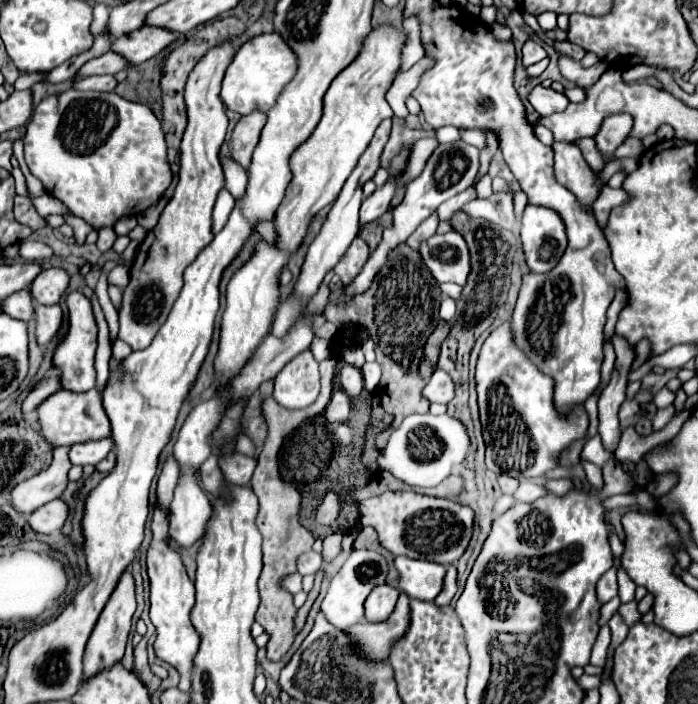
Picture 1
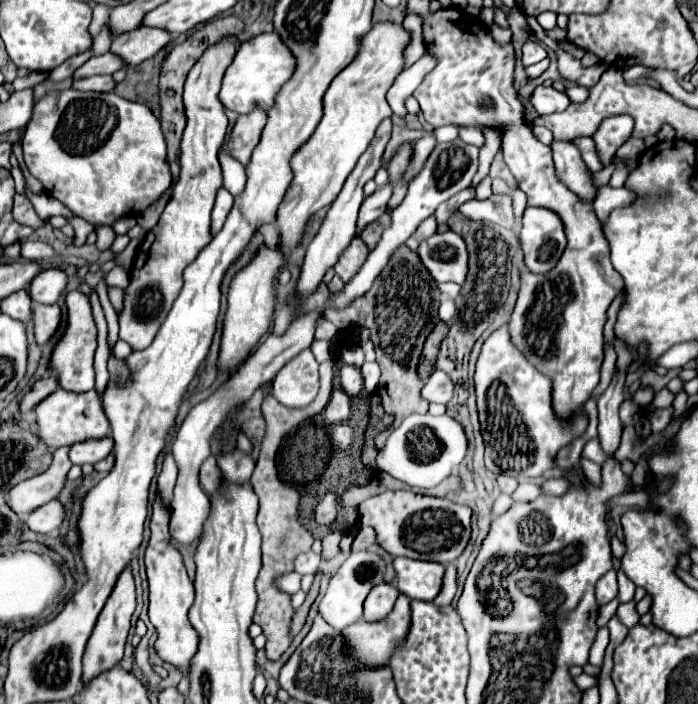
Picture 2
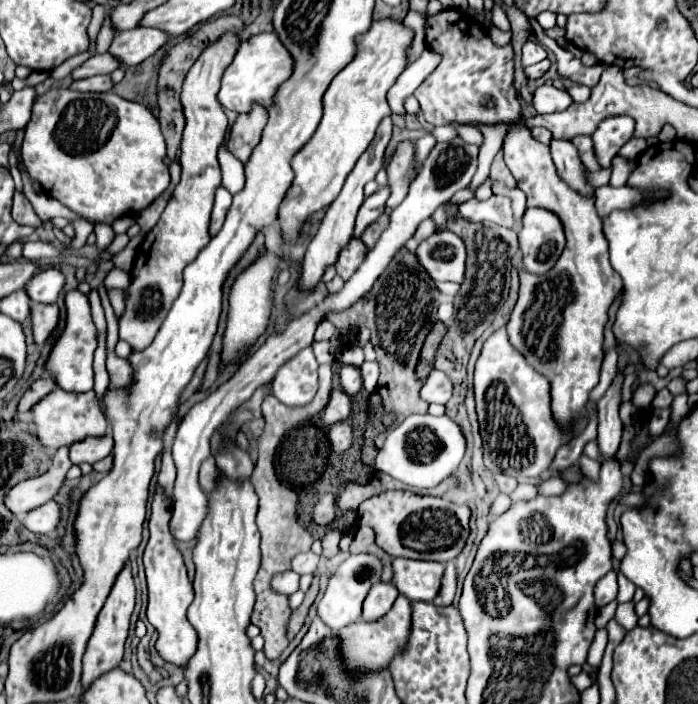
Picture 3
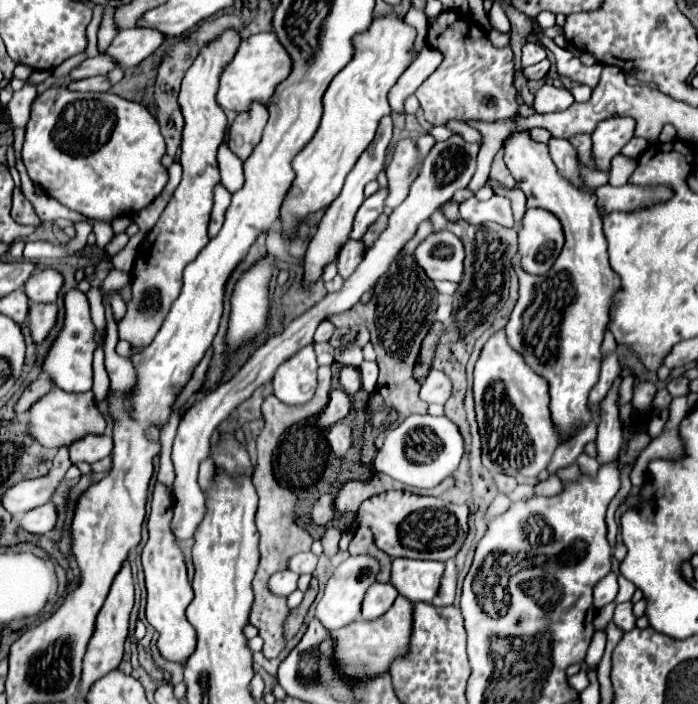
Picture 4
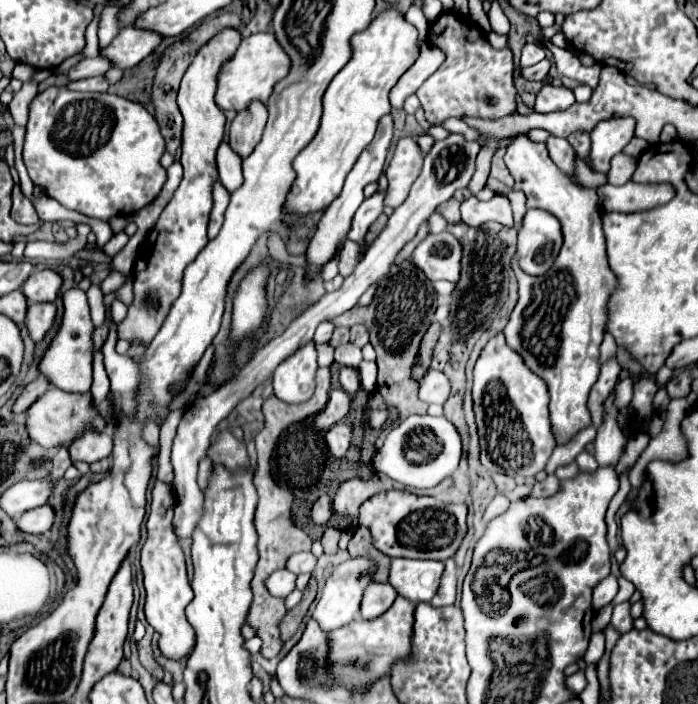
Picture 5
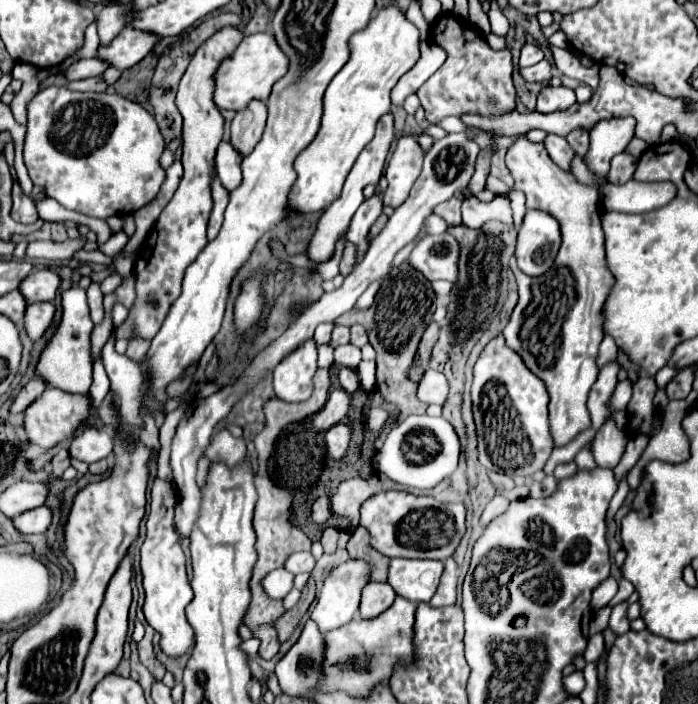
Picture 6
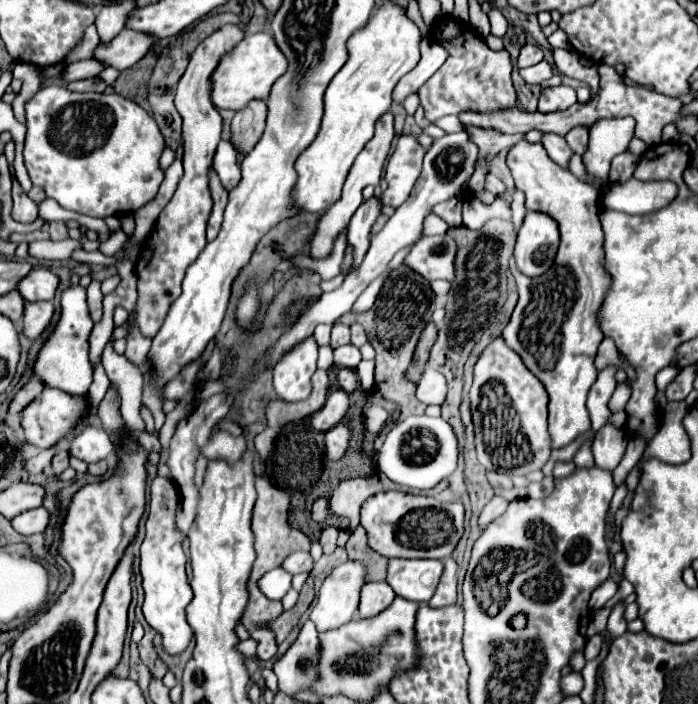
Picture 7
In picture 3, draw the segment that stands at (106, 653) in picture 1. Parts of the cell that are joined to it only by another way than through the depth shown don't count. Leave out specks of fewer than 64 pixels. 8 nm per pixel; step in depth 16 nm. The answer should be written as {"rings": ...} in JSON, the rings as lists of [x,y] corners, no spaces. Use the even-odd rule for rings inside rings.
{"rings":[[[126,564],[124,570],[120,572],[120,576],[116,578],[116,584],[96,620],[96,628],[90,636],[90,642],[86,646],[86,654],[84,654],[84,672],[82,672],[82,688],[86,688],[92,680],[96,680],[98,676],[102,676],[104,672],[108,672],[110,668],[116,668],[122,660],[124,654],[124,644],[128,638],[128,630],[130,630],[130,616],[134,612],[134,578],[130,574],[130,566]]]}

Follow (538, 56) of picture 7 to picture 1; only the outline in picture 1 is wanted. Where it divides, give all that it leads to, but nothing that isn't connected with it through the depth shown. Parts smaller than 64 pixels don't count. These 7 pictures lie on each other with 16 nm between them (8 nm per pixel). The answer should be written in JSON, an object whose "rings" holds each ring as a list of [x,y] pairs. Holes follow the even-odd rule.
{"rings":[[[528,40],[528,42],[524,44],[524,48],[522,48],[522,62],[524,62],[524,66],[536,64],[536,62],[540,62],[540,60],[546,58],[546,56],[548,56],[546,50],[544,50],[538,42],[534,42],[534,40]]]}

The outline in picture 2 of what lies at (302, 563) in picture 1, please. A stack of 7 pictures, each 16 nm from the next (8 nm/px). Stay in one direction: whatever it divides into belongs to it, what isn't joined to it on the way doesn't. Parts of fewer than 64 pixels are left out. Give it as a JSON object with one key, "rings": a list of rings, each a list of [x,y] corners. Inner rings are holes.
{"rings":[[[306,552],[306,554],[300,554],[294,562],[296,566],[296,572],[298,574],[316,574],[318,572],[318,566],[320,566],[320,554],[316,552]]]}

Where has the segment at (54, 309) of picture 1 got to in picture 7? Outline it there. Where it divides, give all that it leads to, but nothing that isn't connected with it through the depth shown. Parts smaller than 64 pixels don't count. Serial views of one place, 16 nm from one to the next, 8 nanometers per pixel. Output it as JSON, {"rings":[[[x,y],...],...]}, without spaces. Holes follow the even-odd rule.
{"rings":[[[28,302],[24,308],[24,334],[30,340],[36,340],[42,336],[42,332],[50,326],[50,320],[54,316],[52,302]]]}

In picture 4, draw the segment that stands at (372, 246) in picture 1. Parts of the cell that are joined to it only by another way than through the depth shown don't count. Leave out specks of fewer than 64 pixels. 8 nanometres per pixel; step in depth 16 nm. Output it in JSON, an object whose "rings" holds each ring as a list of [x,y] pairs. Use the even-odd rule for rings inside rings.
{"rings":[[[382,214],[375,223],[373,223],[363,236],[363,243],[366,247],[370,248],[373,246],[374,242],[377,240],[381,231],[384,230],[388,225],[388,216]]]}

